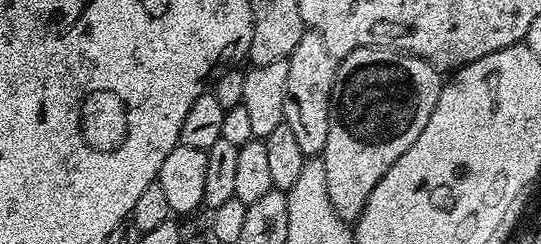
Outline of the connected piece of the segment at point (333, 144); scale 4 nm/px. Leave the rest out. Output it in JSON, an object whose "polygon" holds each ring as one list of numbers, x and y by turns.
{"polygon":[[359,47,354,49,354,53,350,53,337,62,334,89,330,101,330,133,326,133,326,145,322,158,326,165,326,189,330,193,330,205,334,205,334,213,338,213,338,217,342,217,346,221,356,220,362,213,374,185,378,185,378,181,382,181,386,169,390,169,390,165,394,165,394,161,398,161,398,157,402,157,402,153,406,153,406,149,410,149,410,145,414,145,414,141,418,141,418,133,422,133,422,129,426,129,426,121,430,121,430,113,434,113,434,105,438,105,442,86,440,75,441,72,437,68,424,59,419,59,417,55,410,55,407,51,393,51,390,47]]}

